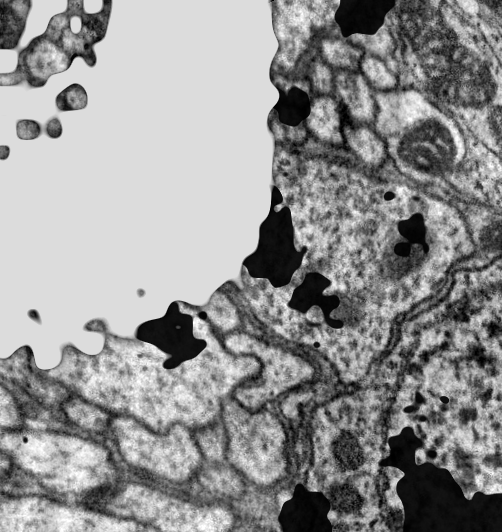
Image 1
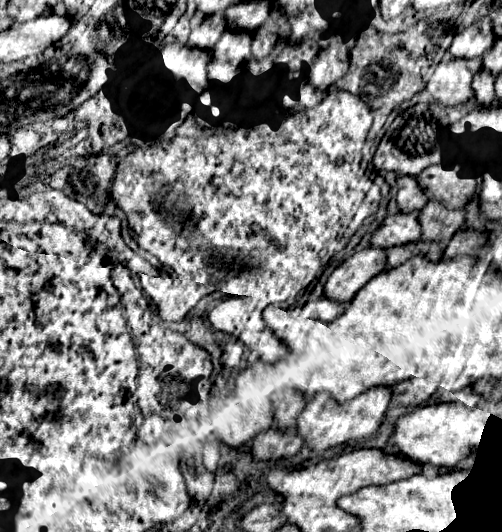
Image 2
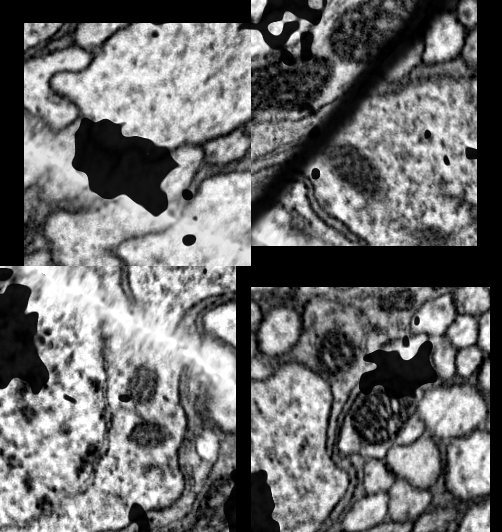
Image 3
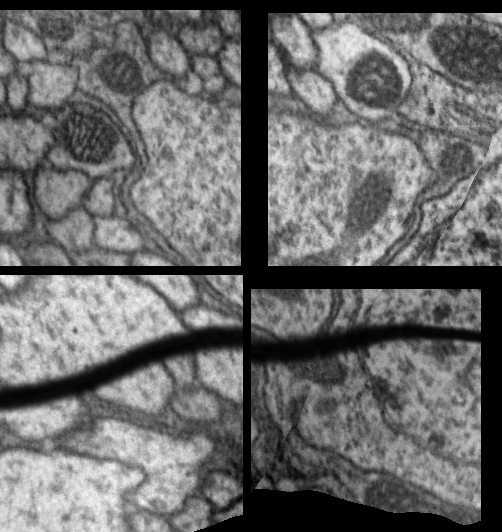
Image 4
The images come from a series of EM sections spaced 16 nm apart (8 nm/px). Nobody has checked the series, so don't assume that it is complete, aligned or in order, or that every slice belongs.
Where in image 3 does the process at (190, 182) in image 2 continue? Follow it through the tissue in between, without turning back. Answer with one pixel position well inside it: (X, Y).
(443, 189)

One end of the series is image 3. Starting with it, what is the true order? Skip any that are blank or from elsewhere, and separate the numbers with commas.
3, 1, 4, 2

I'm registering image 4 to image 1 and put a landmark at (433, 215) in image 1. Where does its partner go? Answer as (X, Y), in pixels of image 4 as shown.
(391, 151)

